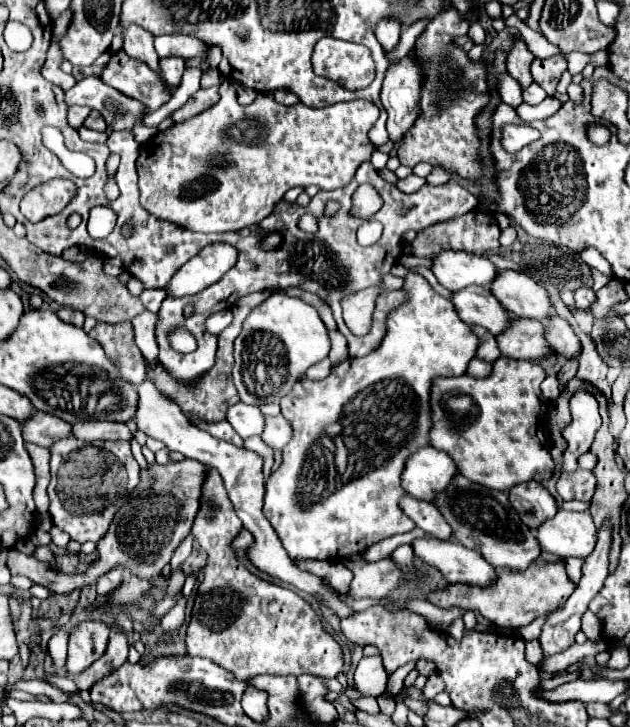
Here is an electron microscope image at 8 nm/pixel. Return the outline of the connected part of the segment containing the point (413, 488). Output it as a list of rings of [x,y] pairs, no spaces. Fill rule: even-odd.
[[[423,447],[409,457],[401,481],[409,495],[433,503],[457,475],[459,467],[451,461],[451,457],[447,457],[447,453],[433,447]]]

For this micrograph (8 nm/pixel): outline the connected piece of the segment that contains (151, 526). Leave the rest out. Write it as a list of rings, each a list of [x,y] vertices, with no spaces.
[[[183,459],[167,465],[151,465],[149,471],[141,471],[141,485],[121,505],[109,533],[97,543],[99,559],[85,573],[65,573],[59,569],[51,569],[35,557],[11,549],[7,559],[11,575],[25,575],[51,593],[67,593],[77,587],[89,585],[117,565],[127,567],[133,575],[141,579],[157,579],[161,569],[169,563],[177,545],[191,533],[191,525],[199,511],[199,497],[207,471],[207,465],[195,459]]]

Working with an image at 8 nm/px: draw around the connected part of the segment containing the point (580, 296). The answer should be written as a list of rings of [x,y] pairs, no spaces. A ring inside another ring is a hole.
[[[581,287],[581,289],[577,289],[575,291],[575,303],[577,303],[577,307],[581,307],[581,309],[587,309],[587,307],[591,307],[593,303],[595,303],[595,291],[591,289],[591,287]]]

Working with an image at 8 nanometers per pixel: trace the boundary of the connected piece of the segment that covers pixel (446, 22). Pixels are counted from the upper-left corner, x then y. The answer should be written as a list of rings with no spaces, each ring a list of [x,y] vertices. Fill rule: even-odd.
[[[451,7],[431,19],[423,33],[417,37],[411,55],[417,59],[421,75],[425,77],[419,99],[421,113],[413,129],[403,135],[397,157],[401,165],[407,167],[415,167],[417,163],[425,161],[439,165],[449,173],[457,173],[461,179],[479,183],[483,169],[479,157],[481,139],[475,127],[475,117],[489,105],[491,95],[487,91],[487,61],[471,61],[467,57],[467,51],[461,51],[453,43],[455,35],[467,35],[467,29],[469,25]]]

